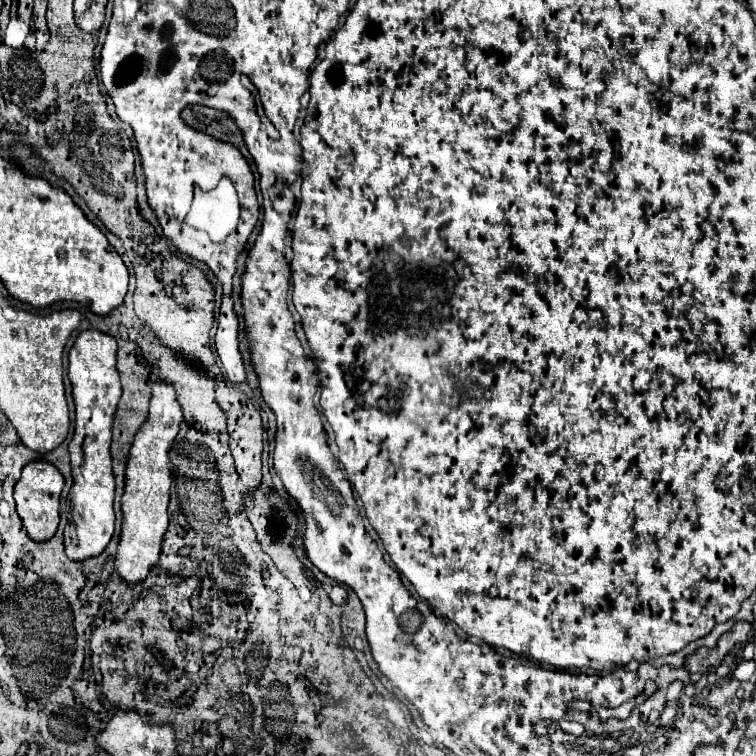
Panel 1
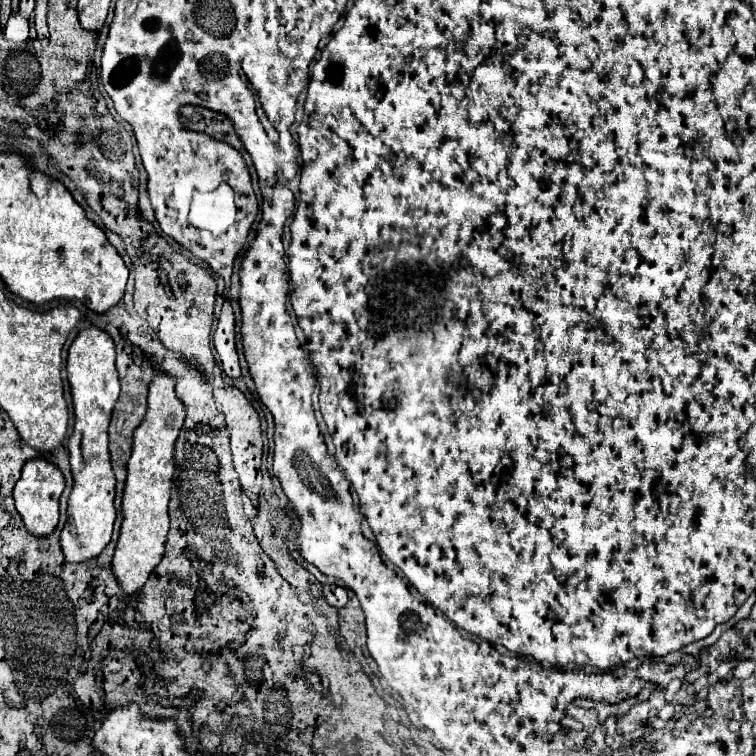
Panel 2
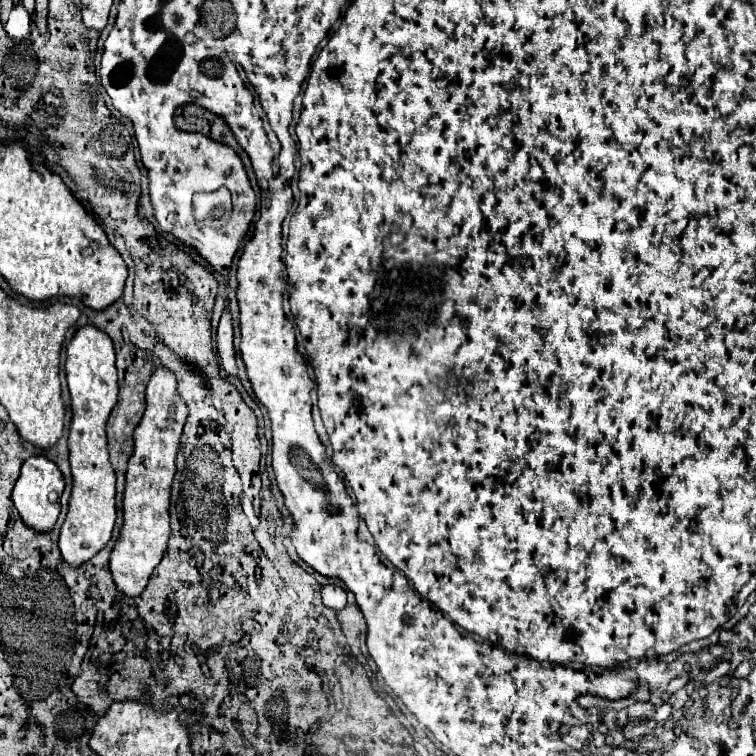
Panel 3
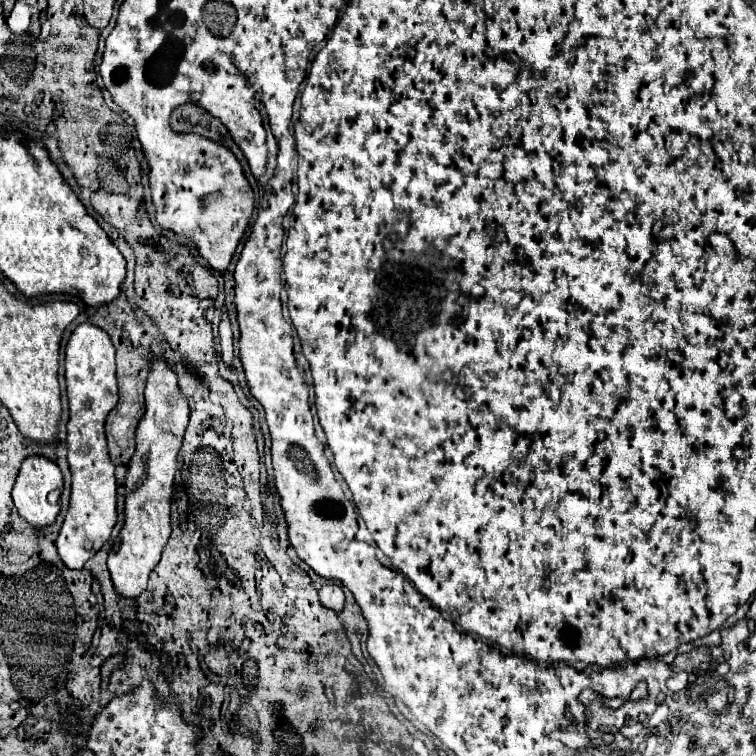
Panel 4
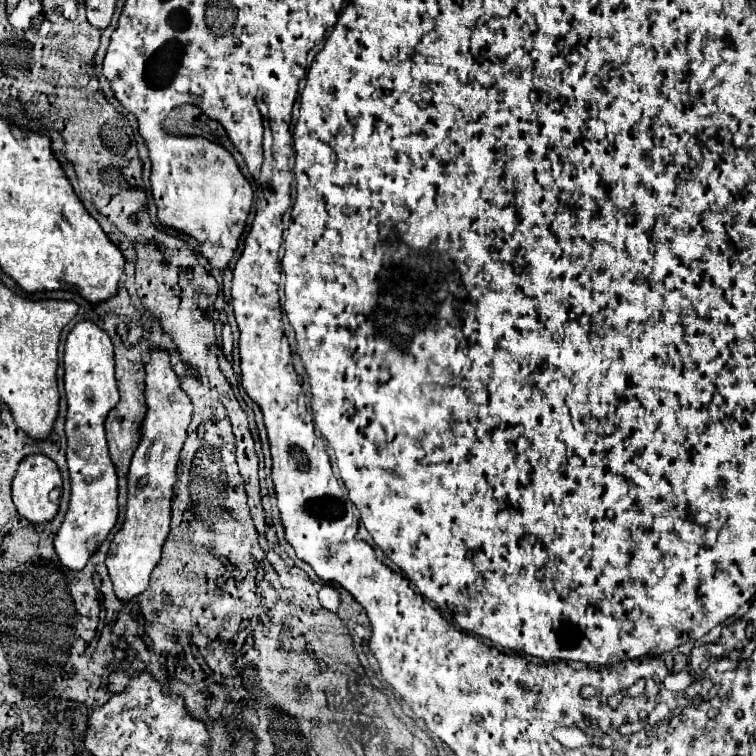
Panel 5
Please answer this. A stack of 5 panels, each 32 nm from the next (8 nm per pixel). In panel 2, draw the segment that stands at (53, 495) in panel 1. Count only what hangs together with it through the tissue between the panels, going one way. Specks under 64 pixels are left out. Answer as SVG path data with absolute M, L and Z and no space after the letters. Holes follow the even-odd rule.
M32 458L24 464L22 468L22 476L14 486L14 502L16 502L16 510L22 516L26 528L34 534L34 536L48 536L48 532L52 532L58 524L58 500L60 494L64 490L64 476L62 472L48 462L46 458Z

